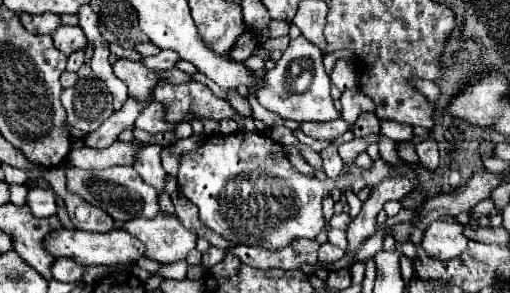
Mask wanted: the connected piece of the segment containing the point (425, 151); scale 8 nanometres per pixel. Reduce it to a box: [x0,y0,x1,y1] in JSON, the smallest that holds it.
[415,140,439,172]

